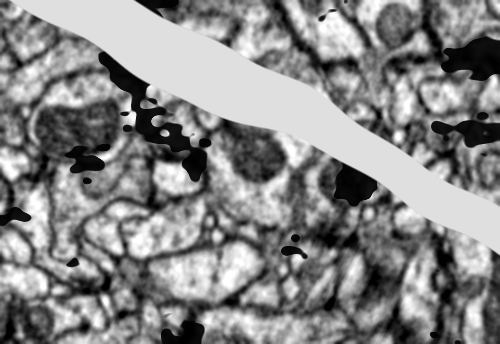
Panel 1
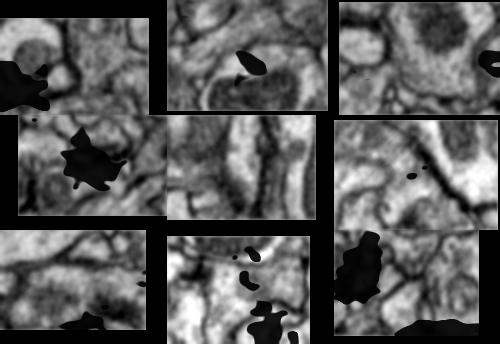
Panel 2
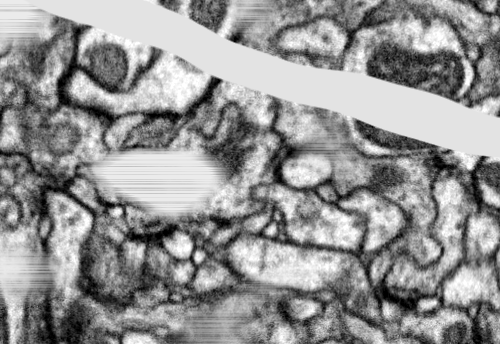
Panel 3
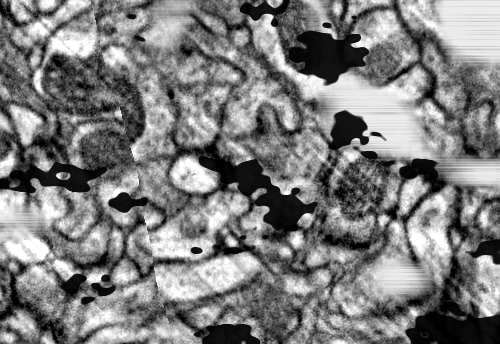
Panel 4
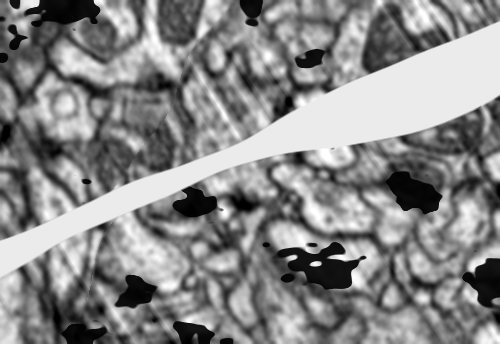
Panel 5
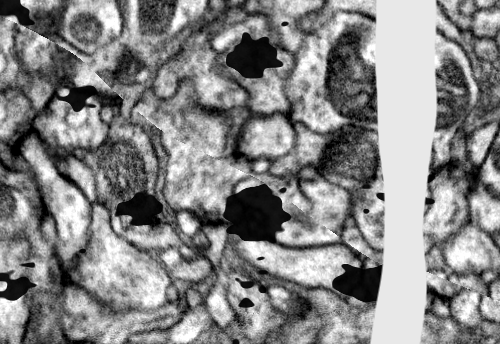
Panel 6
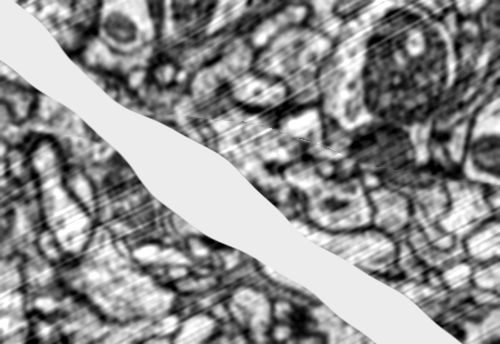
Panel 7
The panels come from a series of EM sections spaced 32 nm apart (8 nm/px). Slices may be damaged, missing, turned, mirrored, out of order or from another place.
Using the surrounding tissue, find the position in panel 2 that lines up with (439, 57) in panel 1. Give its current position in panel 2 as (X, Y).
(79, 90)

